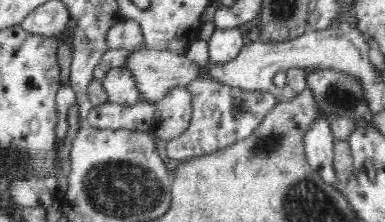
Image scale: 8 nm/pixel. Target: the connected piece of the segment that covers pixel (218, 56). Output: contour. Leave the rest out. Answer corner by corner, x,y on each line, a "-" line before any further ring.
240,27
214,28
207,45
210,60
225,62
235,57
244,37

